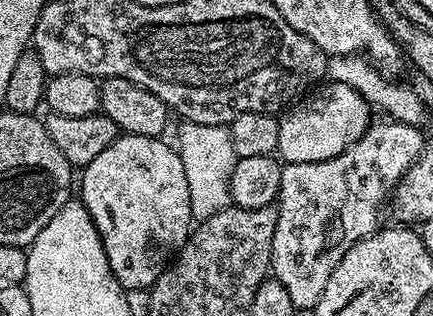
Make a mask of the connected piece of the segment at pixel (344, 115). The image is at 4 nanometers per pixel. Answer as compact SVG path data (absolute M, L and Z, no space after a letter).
M339 82L317 85L287 107L279 117L277 155L283 163L319 163L320 160L334 159L364 136L371 121L372 108L362 99L360 92Z

